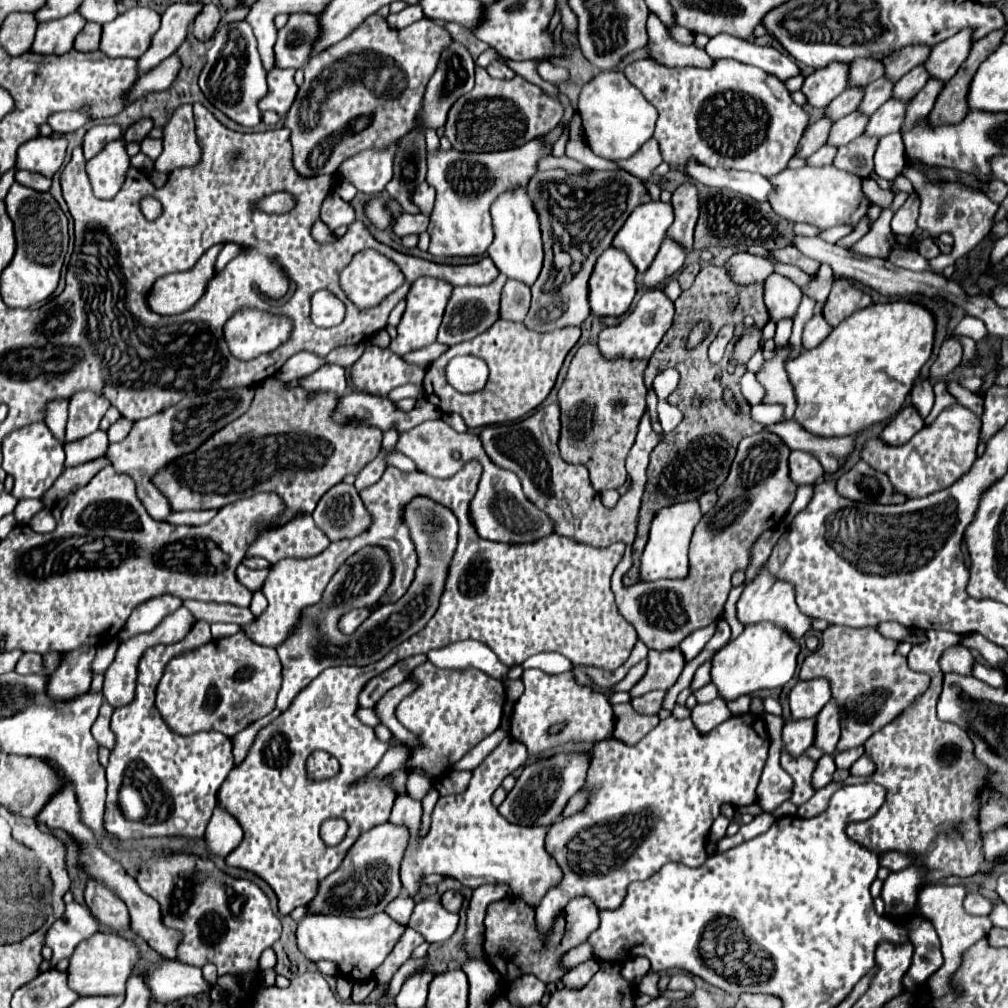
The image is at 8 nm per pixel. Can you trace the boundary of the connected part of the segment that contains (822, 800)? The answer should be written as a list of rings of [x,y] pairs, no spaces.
[[[831,782],[831,784],[827,784],[825,788],[817,790],[811,800],[807,800],[803,806],[799,806],[797,816],[799,816],[799,818],[813,818],[813,816],[821,814],[821,812],[825,810],[825,806],[827,806],[827,798],[831,798],[831,794],[833,794],[835,790],[837,790],[837,782]]]

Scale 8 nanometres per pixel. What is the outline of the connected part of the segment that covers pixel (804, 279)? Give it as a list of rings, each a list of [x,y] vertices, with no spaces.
[[[775,263],[775,271],[791,279],[800,288],[804,288],[815,277],[790,264]]]

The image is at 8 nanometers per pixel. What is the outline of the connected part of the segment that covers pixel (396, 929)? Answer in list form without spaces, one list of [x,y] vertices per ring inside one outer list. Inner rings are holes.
[[[385,912],[371,918],[351,918],[333,914],[307,914],[297,928],[297,946],[313,962],[333,960],[339,964],[339,976],[349,982],[365,982],[373,978],[375,966],[379,966],[401,938],[405,926],[391,920]]]

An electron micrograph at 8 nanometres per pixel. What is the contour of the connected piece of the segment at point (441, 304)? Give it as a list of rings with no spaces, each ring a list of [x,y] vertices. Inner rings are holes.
[[[419,278],[415,284],[411,286],[411,290],[407,294],[407,310],[401,318],[399,334],[389,346],[389,350],[395,350],[395,354],[399,354],[399,356],[435,342],[435,334],[439,330],[439,322],[441,322],[443,310],[447,306],[447,298],[451,296],[451,290],[453,290],[447,282],[439,282],[433,278]],[[415,284],[425,284],[425,286],[415,286]]]

